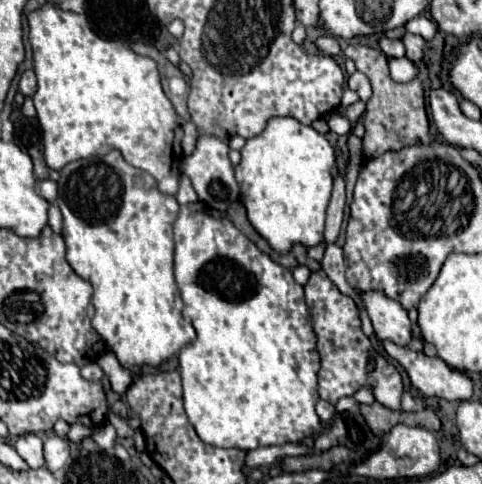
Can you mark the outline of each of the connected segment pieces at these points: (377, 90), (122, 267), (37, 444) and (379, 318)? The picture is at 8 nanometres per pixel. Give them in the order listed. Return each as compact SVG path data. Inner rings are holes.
M351 44L345 50L345 56L351 58L359 72L363 72L373 86L373 96L367 102L367 112L363 118L365 136L363 150L369 158L381 156L387 150L401 150L409 144L425 144L429 142L429 122L425 112L425 96L421 80L411 80L407 84L399 84L389 74L389 58L381 50L373 50L363 44Z
M117 150L107 152L105 156L69 162L59 176L57 206L63 214L67 262L93 286L93 328L125 368L133 370L143 364L159 366L195 338L193 326L185 324L181 316L183 302L173 276L173 222L179 212L175 196L165 196L151 174L133 168Z
M23 434L17 438L15 448L19 456L31 466L31 468L41 468L45 464L43 460L43 438L39 434Z
M357 292L365 300L367 316L375 328L379 340L391 340L399 346L407 346L411 340L411 322L407 312L395 300L381 296L381 292Z

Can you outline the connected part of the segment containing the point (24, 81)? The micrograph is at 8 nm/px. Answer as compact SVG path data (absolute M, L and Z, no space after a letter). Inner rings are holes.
M25 70L21 80L19 80L19 92L23 96L33 96L35 90L37 90L37 78L35 78L33 70Z

